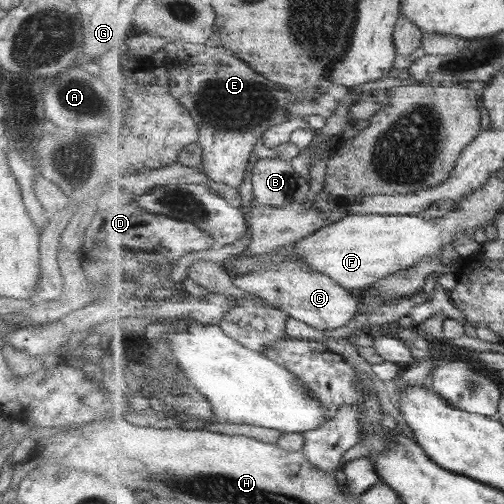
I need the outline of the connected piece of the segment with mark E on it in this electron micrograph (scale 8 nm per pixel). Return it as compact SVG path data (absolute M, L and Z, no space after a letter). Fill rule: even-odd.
M181 40L167 41L158 60L169 72L173 96L193 112L193 118L200 125L199 144L204 148L202 168L210 180L234 187L241 186L245 180L247 162L263 133L293 117L287 104L315 99L300 98L282 84L271 82L219 42L205 46Z

